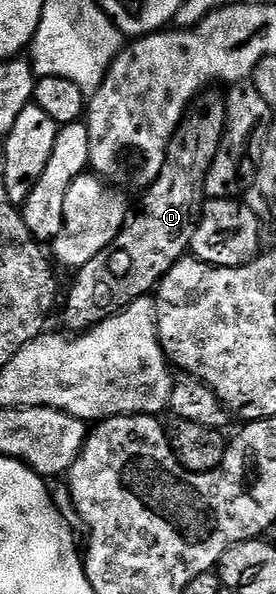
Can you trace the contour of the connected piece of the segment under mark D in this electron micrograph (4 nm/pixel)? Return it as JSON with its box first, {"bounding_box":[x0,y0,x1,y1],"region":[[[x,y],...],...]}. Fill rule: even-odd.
{"bounding_box":[64,92,228,334],"region":[[[205,92],[184,112],[180,125],[170,139],[170,147],[166,151],[166,163],[162,163],[162,171],[156,182],[143,194],[144,202],[140,205],[140,214],[137,217],[135,214],[120,230],[120,234],[102,251],[98,251],[94,259],[90,259],[90,263],[75,270],[73,277],[76,278],[68,289],[68,302],[64,305],[65,330],[78,334],[85,329],[92,329],[98,323],[130,307],[139,297],[149,296],[170,271],[170,267],[174,267],[174,263],[181,261],[191,250],[192,236],[206,204],[204,196],[206,171],[210,171],[210,163],[214,163],[214,155],[218,155],[218,147],[222,143],[228,118],[224,97],[212,92]]]}

